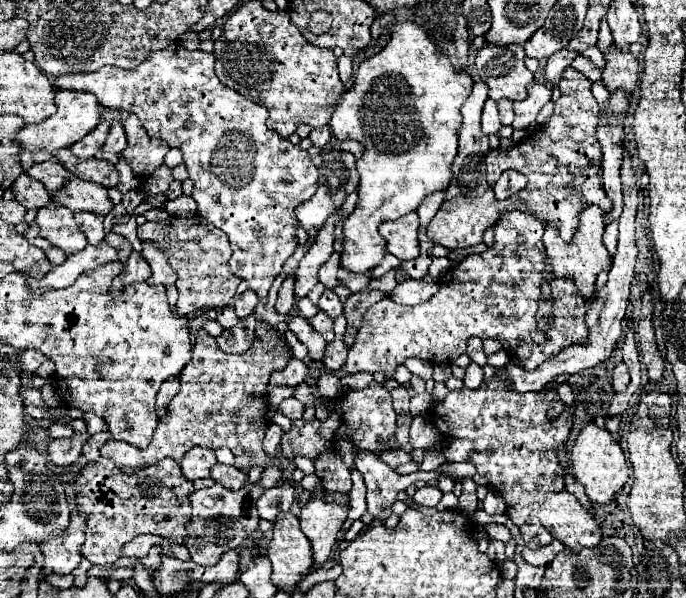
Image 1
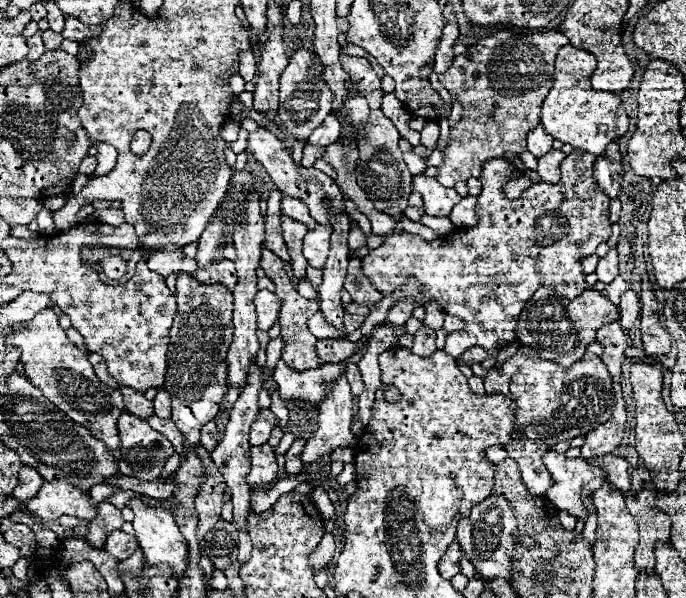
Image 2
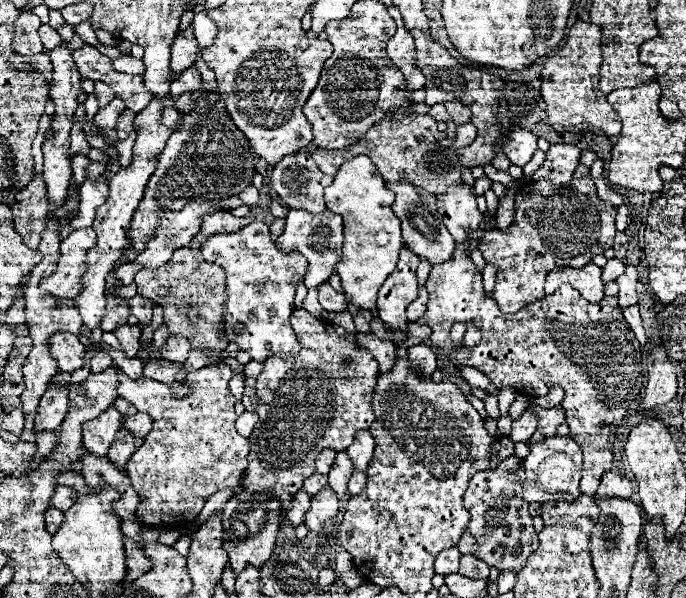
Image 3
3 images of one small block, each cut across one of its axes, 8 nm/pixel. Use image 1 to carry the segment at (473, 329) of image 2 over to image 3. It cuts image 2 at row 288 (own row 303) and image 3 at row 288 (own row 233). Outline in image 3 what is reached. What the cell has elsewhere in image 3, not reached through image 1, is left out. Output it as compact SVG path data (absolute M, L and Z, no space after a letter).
M578 166L572 182L554 186L548 180L526 182L516 194L516 214L508 234L488 230L480 240L486 262L498 266L494 300L502 312L514 312L544 296L544 280L558 266L582 268L594 256L612 248L616 236L616 208L602 202L594 190L588 166Z

